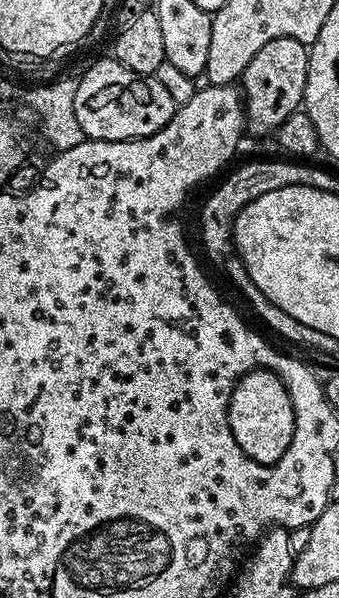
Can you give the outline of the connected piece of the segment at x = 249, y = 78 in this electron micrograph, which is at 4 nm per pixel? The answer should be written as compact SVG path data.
M276 38L271 44L263 44L259 52L241 73L239 89L245 107L245 125L248 133L272 135L291 112L295 112L305 101L309 46L294 38Z

